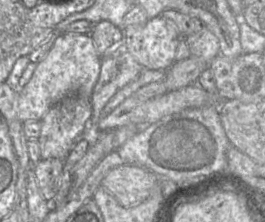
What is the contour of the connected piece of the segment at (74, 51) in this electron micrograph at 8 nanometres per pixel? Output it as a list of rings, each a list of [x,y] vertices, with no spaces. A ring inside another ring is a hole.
[[[71,33],[58,35],[44,59],[36,64],[35,71],[29,82],[17,93],[17,119],[21,123],[40,121],[52,106],[72,94],[78,94],[89,99],[98,81],[100,68],[101,57],[89,35]]]

